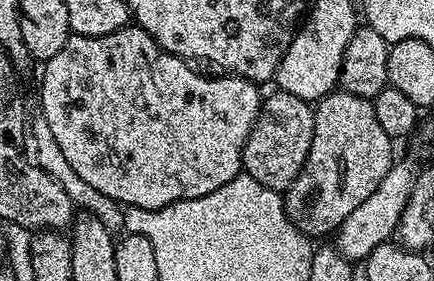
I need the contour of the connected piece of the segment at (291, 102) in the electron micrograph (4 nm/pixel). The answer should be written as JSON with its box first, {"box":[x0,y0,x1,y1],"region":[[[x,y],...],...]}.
{"box":[241,89,314,193],"region":[[[280,89],[274,92],[274,95],[264,96],[261,112],[257,114],[243,145],[241,166],[244,174],[255,177],[259,185],[267,185],[267,189],[283,193],[295,181],[311,149],[314,108],[289,92]]]}

